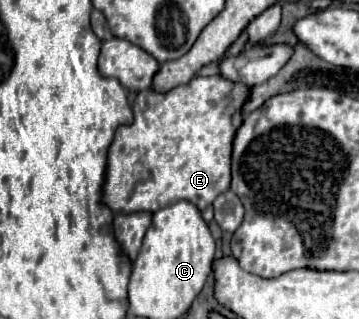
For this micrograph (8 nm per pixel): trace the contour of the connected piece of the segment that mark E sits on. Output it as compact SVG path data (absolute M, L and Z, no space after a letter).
M195 75L189 83L179 85L167 93L145 89L133 101L133 125L119 127L109 149L107 181L103 201L113 211L157 211L175 201L191 201L201 211L215 201L215 197L229 189L231 183L231 151L237 129L243 123L243 105L251 97L251 87L235 83L223 75L201 77Z

